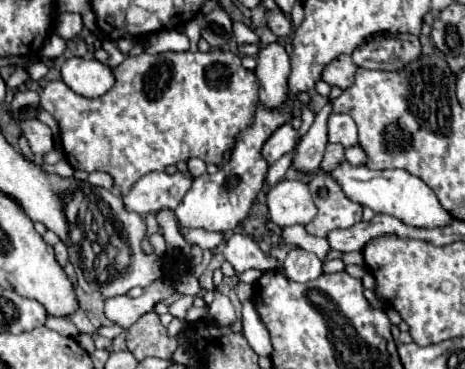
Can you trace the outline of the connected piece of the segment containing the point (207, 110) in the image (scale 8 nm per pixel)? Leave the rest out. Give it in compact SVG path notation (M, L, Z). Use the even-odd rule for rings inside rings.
M211 49L207 53L201 53L201 51L185 51L185 53L159 53L159 55L149 55L149 53L141 53L137 57L125 57L125 61L121 65L115 67L115 85L113 89L109 89L103 97L99 99L87 99L87 97L81 97L77 95L75 91L71 91L63 81L51 81L45 85L45 89L41 91L41 105L43 109L57 121L59 125L59 133L61 133L61 145L63 145L63 151L65 151L65 159L71 163L73 169L83 169L87 173L91 171L105 171L113 177L115 181L115 187L113 187L113 193L117 195L125 195L129 193L129 189L145 175L145 173L151 173L151 171L165 171L165 167L169 165L175 165L177 161L187 161L191 157L199 157L203 159L205 163L215 163L219 165L223 161L223 153L233 147L235 143L235 135L245 129L247 125L251 125L253 121L253 111L255 111L255 103L257 103L257 77L253 71L245 69L241 65L241 59L239 55L231 53L231 51L221 51L221 49Z

